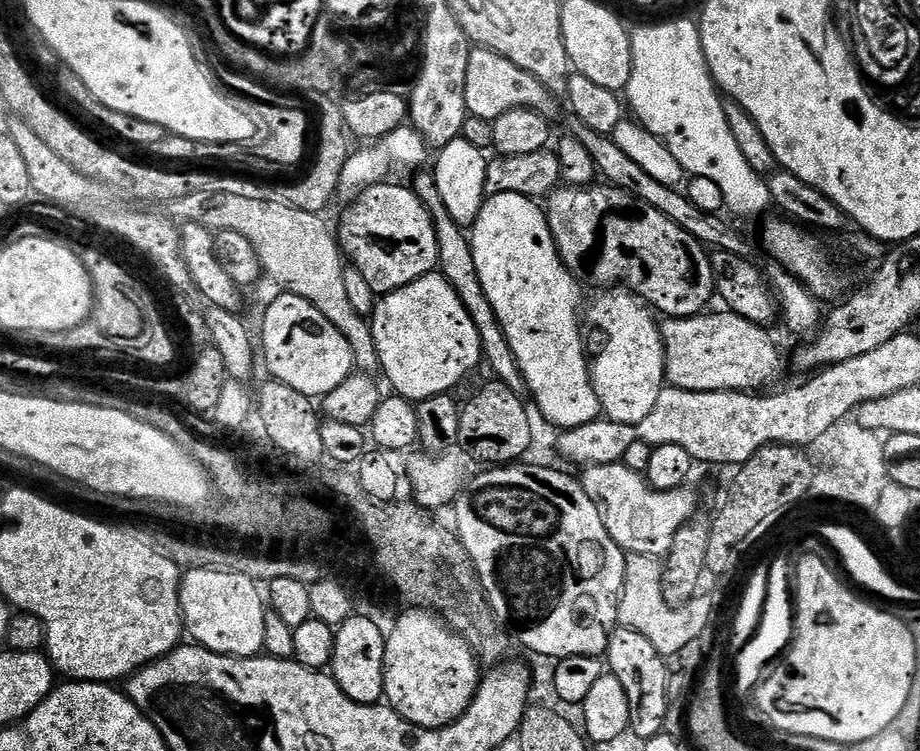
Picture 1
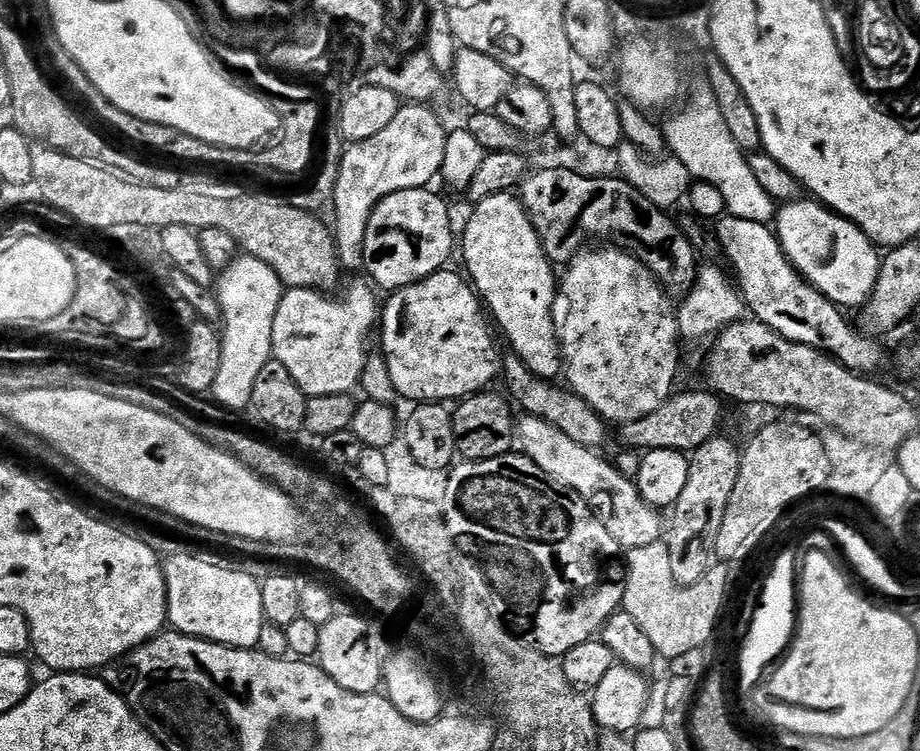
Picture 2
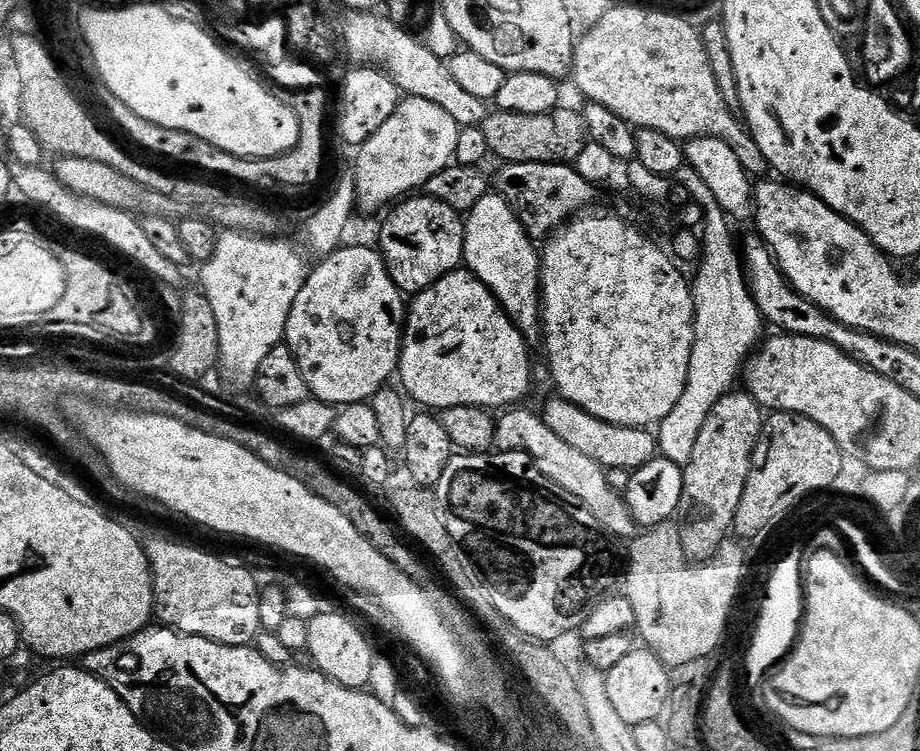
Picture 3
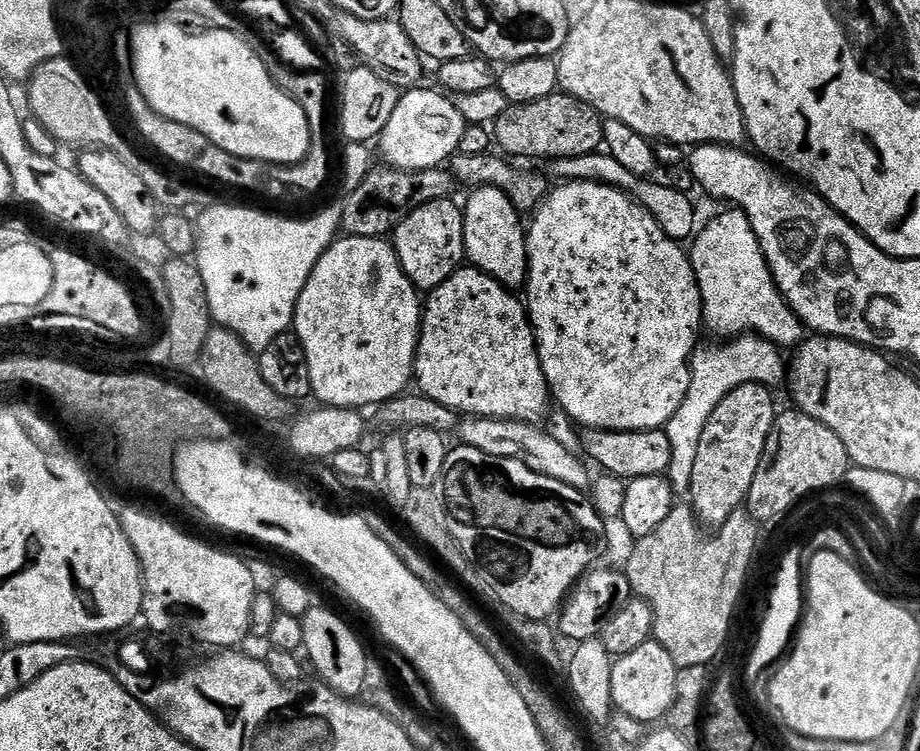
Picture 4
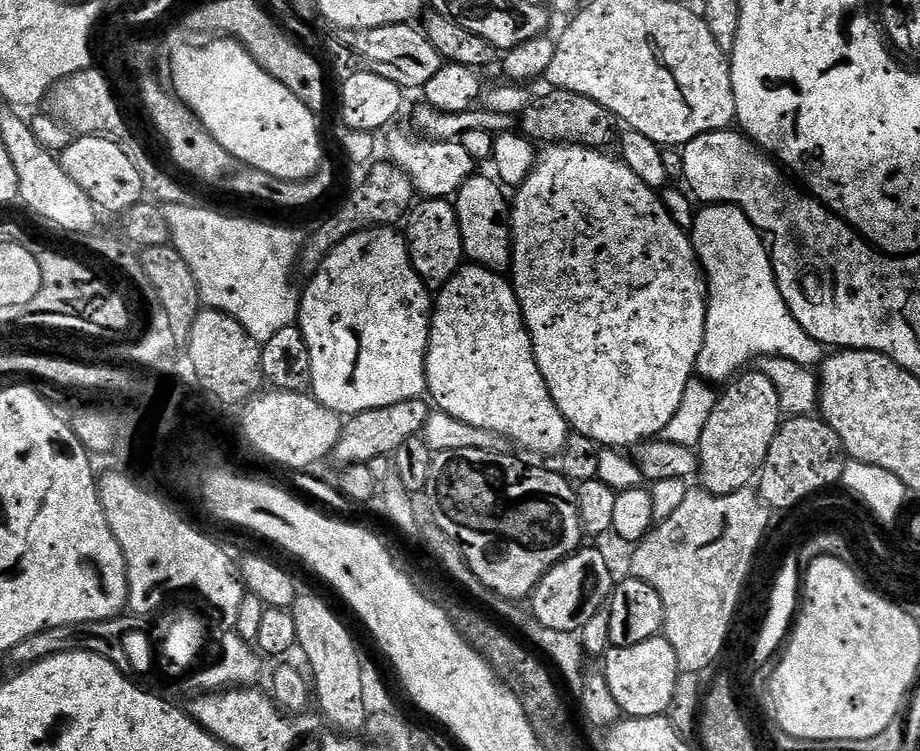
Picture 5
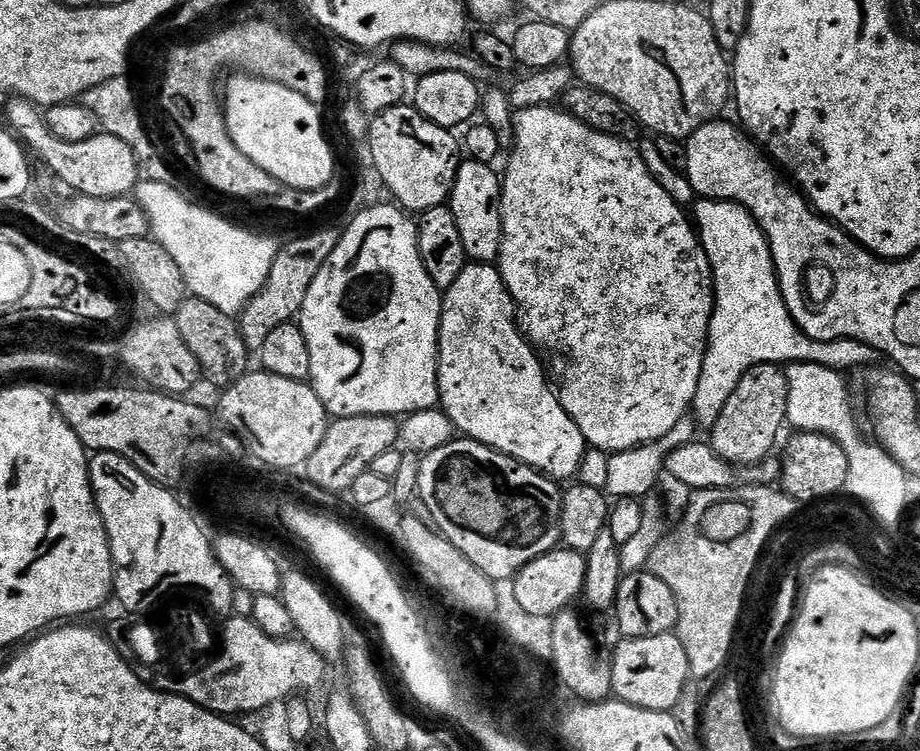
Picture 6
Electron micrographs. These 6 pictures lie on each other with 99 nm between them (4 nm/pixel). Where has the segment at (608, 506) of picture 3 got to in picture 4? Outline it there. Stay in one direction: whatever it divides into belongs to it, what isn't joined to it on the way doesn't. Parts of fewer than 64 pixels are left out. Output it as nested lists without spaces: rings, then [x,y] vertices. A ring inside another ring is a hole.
[[[473,416],[459,421],[459,443],[466,448],[482,450],[482,454],[490,454],[494,458],[522,460],[526,466],[530,466],[530,470],[534,470],[546,478],[566,482],[566,486],[571,488],[587,489],[590,484],[590,476],[588,478],[589,465],[579,455],[576,457],[566,445],[559,444],[550,433],[543,432],[542,429],[543,427],[527,424],[521,420]]]

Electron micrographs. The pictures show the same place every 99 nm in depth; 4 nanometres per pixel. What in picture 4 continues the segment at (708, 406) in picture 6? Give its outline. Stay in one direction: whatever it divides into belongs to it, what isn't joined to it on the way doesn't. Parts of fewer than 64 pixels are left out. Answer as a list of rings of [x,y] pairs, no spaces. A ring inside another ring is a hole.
[[[739,210],[728,211],[732,212],[720,212],[705,228],[703,225],[691,241],[691,244],[693,243],[692,248],[690,247],[692,269],[698,282],[700,300],[704,304],[703,327],[709,328],[716,338],[735,338],[745,334],[755,334],[763,336],[781,349],[791,349],[805,339],[806,329],[795,312],[788,307],[780,287],[776,285],[776,280],[762,254],[760,239],[754,234],[754,226],[750,226],[750,218],[746,218],[746,214]]]

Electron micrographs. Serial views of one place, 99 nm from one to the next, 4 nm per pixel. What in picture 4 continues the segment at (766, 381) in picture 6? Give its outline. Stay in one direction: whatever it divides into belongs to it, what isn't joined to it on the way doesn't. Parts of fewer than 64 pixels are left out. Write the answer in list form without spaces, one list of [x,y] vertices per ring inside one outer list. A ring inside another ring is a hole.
[[[747,384],[738,386],[738,390],[730,390],[730,394],[726,394],[718,406],[714,406],[714,414],[710,414],[710,422],[706,422],[706,430],[702,430],[702,438],[698,442],[698,458],[694,458],[694,474],[687,490],[687,495],[692,496],[690,507],[705,529],[719,530],[739,509],[736,507],[739,504],[741,507],[747,501],[750,482],[754,482],[754,474],[758,474],[766,438],[778,415],[778,407],[772,401],[772,396],[773,393],[762,384]]]

